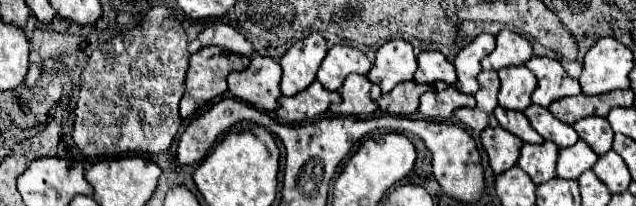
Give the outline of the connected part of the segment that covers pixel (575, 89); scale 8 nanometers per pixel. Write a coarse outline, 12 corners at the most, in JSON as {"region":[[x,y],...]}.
{"region":[[530,58],[538,88],[532,102],[578,96],[580,84],[552,58]]}

